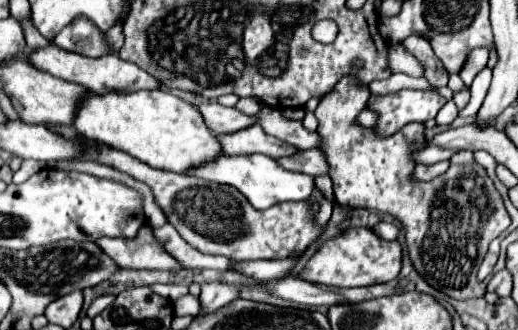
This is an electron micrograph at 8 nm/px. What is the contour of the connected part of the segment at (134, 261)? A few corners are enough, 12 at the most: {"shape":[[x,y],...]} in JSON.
{"shape":[[143,226],[135,240],[97,240],[121,266],[169,270],[183,266]]}

